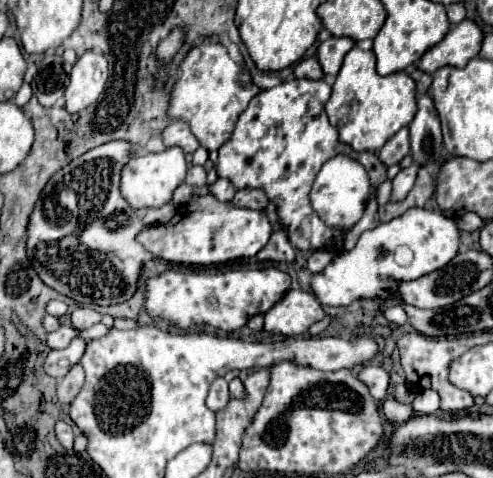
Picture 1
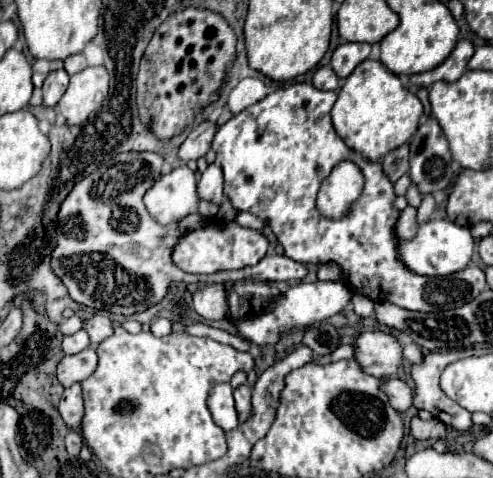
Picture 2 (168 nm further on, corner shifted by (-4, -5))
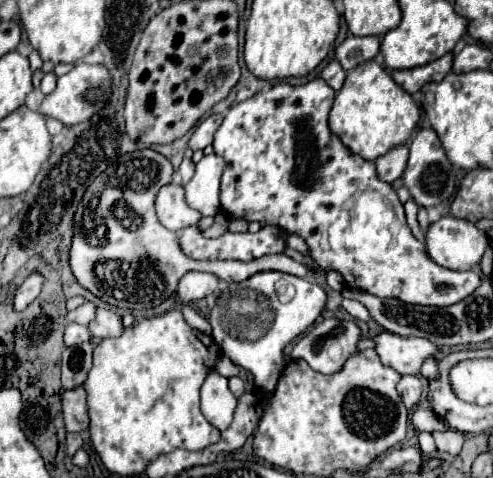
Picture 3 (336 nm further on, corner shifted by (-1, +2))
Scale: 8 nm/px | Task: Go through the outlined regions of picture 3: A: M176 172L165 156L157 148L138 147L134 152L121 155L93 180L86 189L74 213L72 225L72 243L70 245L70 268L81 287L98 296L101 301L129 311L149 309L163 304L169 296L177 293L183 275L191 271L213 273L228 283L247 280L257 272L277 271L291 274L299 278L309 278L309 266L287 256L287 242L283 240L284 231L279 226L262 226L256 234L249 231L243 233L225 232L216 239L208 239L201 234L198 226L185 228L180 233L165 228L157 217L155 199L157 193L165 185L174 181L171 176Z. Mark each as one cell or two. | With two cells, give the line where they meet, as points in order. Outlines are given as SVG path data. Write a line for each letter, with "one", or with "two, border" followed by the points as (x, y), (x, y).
A: two, border (179, 234), (180, 249), (200, 260), (249, 261), (268, 253), (283, 253)

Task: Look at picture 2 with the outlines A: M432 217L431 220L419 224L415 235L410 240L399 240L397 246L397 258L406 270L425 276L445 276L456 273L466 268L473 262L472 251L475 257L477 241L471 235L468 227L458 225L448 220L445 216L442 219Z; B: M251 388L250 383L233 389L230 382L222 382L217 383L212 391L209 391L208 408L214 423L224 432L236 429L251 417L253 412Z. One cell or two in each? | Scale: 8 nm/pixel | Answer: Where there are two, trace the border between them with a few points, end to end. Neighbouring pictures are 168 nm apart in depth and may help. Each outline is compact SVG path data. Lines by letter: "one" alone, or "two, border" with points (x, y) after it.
A: one
B: two, border (234, 389), (232, 392), (234, 408), (237, 418), (241, 423)

